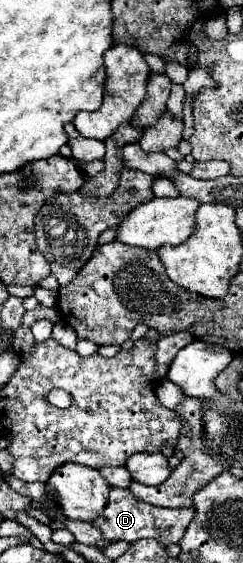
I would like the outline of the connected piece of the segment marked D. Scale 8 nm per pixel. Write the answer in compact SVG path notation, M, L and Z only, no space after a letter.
M112 489L110 491L110 501L104 509L104 513L92 523L98 527L106 539L110 541L138 541L138 539L148 539L154 537L158 539L164 547L178 543L188 527L188 523L194 517L194 509L164 509L164 507L154 507L148 505L140 499L136 499L128 489Z

